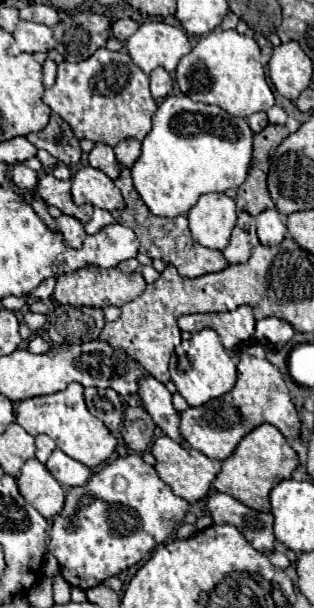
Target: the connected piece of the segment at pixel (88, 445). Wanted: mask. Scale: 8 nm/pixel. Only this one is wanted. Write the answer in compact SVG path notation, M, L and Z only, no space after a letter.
M72 382L64 392L22 400L16 410L16 420L28 434L32 436L48 434L52 440L56 440L56 446L62 452L66 452L70 458L94 468L100 466L104 460L108 460L118 440L110 434L110 430L100 420L96 420L96 416L88 412L82 392L84 392L82 384Z

